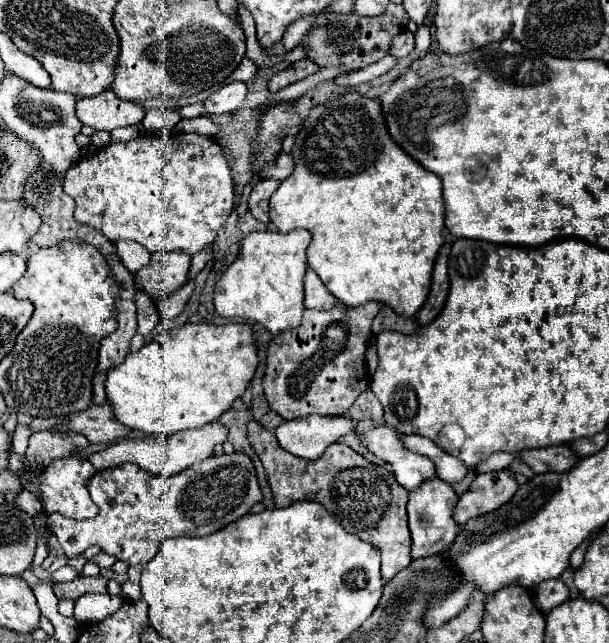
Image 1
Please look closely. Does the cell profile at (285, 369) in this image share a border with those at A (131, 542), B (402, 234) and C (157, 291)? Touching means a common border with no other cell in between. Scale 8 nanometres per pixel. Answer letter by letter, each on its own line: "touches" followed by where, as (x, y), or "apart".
A: apart
B: touches (359, 304)
C: apart

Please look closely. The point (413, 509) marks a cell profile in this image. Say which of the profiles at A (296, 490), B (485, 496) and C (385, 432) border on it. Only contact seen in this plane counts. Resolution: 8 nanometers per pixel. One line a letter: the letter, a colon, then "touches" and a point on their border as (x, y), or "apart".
A: touches (408, 525)
B: touches (452, 513)
C: touches (420, 485)

